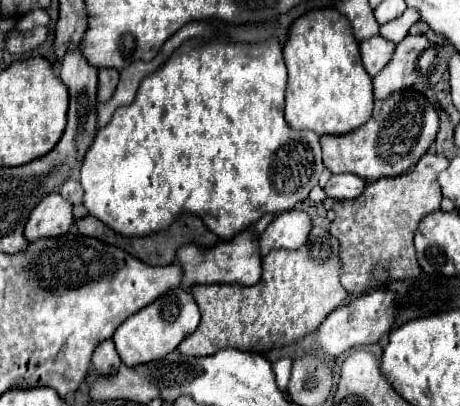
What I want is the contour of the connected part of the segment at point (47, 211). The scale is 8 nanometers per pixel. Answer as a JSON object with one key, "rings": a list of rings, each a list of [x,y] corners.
{"rings":[[[49,193],[41,203],[31,211],[25,223],[25,239],[33,241],[39,237],[57,237],[67,233],[73,223],[71,203],[65,203],[59,193]]]}

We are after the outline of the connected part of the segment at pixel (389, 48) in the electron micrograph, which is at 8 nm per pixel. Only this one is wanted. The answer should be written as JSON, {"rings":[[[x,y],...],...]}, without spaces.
{"rings":[[[375,35],[371,39],[365,39],[359,43],[359,49],[361,49],[361,59],[363,59],[363,67],[367,69],[367,73],[371,77],[375,77],[391,59],[393,51],[395,51],[395,45],[385,41],[383,37]]]}

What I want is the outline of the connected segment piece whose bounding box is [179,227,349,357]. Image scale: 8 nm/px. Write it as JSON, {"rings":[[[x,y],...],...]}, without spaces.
{"rings":[[[313,227],[307,241],[299,249],[273,249],[263,257],[263,275],[257,285],[195,285],[193,299],[201,311],[201,323],[193,335],[189,335],[179,351],[191,357],[213,355],[223,347],[235,347],[241,351],[255,351],[264,354],[291,343],[301,341],[307,333],[315,331],[321,321],[337,307],[345,305],[349,299],[347,289],[341,285],[341,259],[339,259],[339,241],[325,231],[323,227]]]}

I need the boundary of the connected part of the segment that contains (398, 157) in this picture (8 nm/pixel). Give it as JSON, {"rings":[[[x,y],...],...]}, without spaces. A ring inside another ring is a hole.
{"rings":[[[415,89],[397,91],[389,99],[375,101],[371,119],[355,131],[339,137],[323,135],[323,165],[331,173],[353,173],[367,183],[383,177],[399,177],[409,173],[421,155],[427,153],[429,145],[435,141],[437,129],[439,119],[435,107],[423,93]]]}

